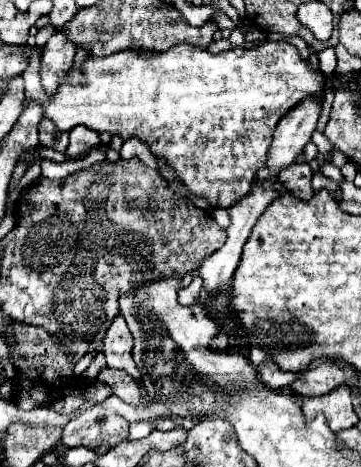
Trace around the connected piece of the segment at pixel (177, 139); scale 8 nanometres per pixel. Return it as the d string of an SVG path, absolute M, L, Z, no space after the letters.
M265 41L257 47L237 47L233 51L223 51L223 53L209 53L207 49L199 49L199 47L193 47L193 45L187 45L187 43L179 43L179 45L173 45L171 49L167 51L149 51L149 49L123 49L119 53L113 53L111 57L91 57L87 55L87 59L81 63L81 75L87 77L87 83L83 85L71 85L69 83L69 75L65 79L65 83L59 85L55 97L49 97L41 85L41 77L39 77L39 69L41 69L41 49L35 47L35 45L23 45L23 53L27 55L27 69L23 71L23 81L25 81L25 101L23 101L23 109L31 103L31 101L39 101L39 105L43 105L43 115L47 119L51 119L55 123L55 127L59 131L69 131L73 129L75 125L85 125L89 129L95 129L95 131L107 131L107 133L119 133L123 139L127 137L137 137L141 139L145 145L151 147L153 155L155 157L163 157L167 161L167 165L171 169L175 169L175 175L183 181L183 185L195 193L199 199L205 199L209 201L211 207L221 207L221 209L227 209L231 205L235 205L239 199L243 199L249 189L251 189L251 183L253 183L253 177L257 173L257 169L265 167L267 165L267 153L269 153L269 145L271 145L271 137L273 137L273 131L275 131L275 125L277 121L291 109L295 107L301 99L309 97L309 95L323 95L325 91L325 75L317 69L313 69L309 65L307 59L301 59L301 55L297 53L297 49L285 41Z

